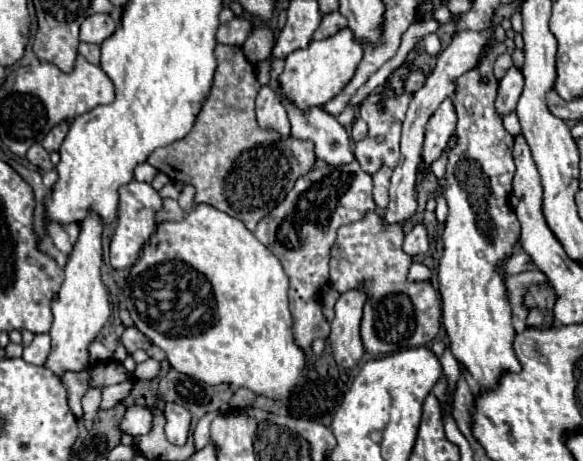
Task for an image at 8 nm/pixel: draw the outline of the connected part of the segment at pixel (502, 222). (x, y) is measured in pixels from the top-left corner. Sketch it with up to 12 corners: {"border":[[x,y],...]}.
{"border":[[485,45],[457,81],[439,293],[455,359],[493,387],[521,371],[499,265],[513,137]]}

